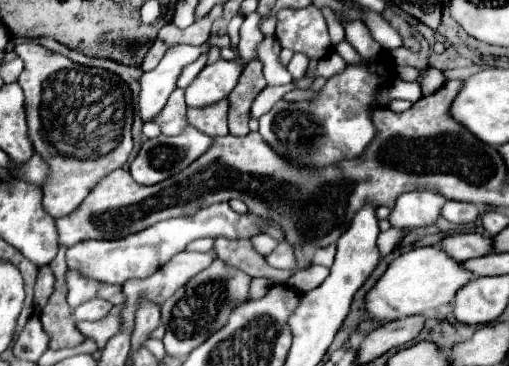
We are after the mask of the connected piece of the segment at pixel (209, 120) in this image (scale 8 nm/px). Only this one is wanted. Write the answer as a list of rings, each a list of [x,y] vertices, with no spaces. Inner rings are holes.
[[[228,100],[206,108],[188,108],[188,122],[208,136],[228,134]]]

